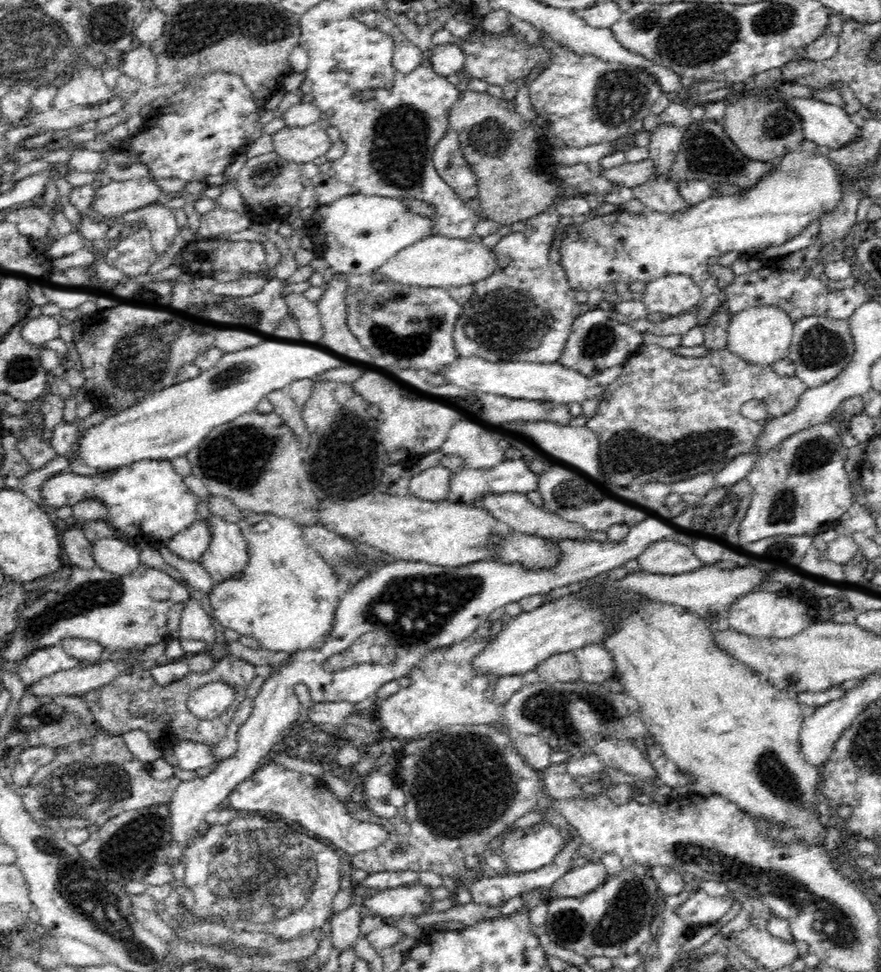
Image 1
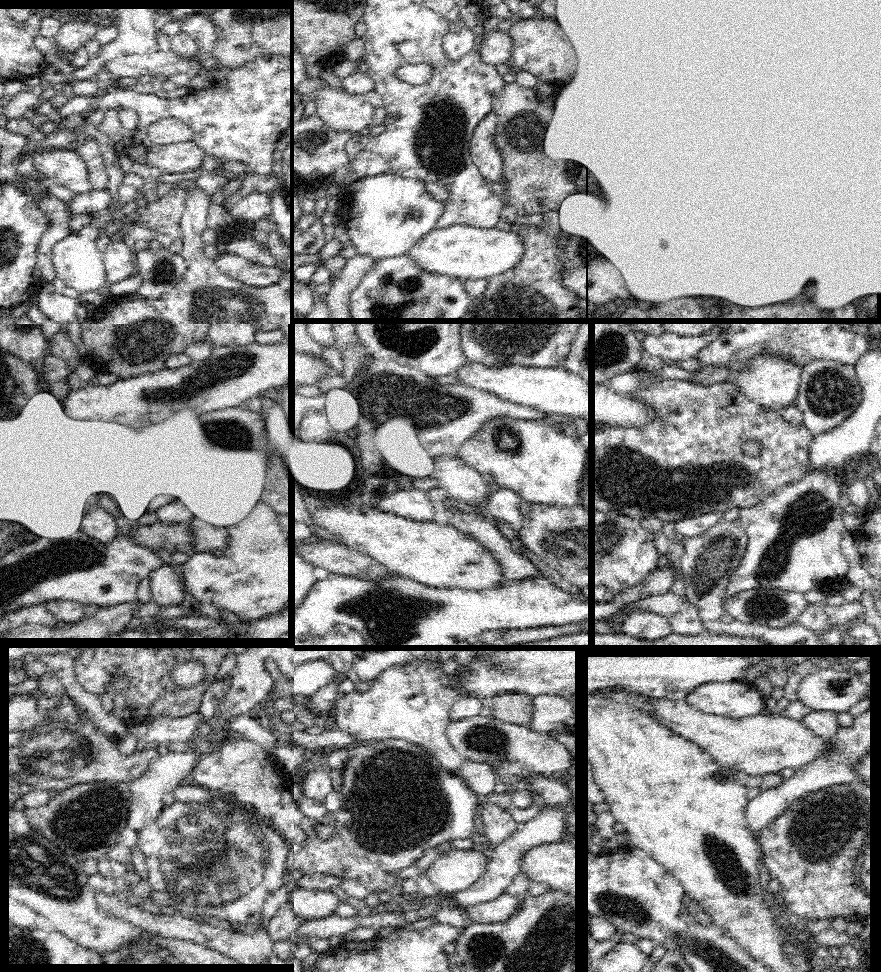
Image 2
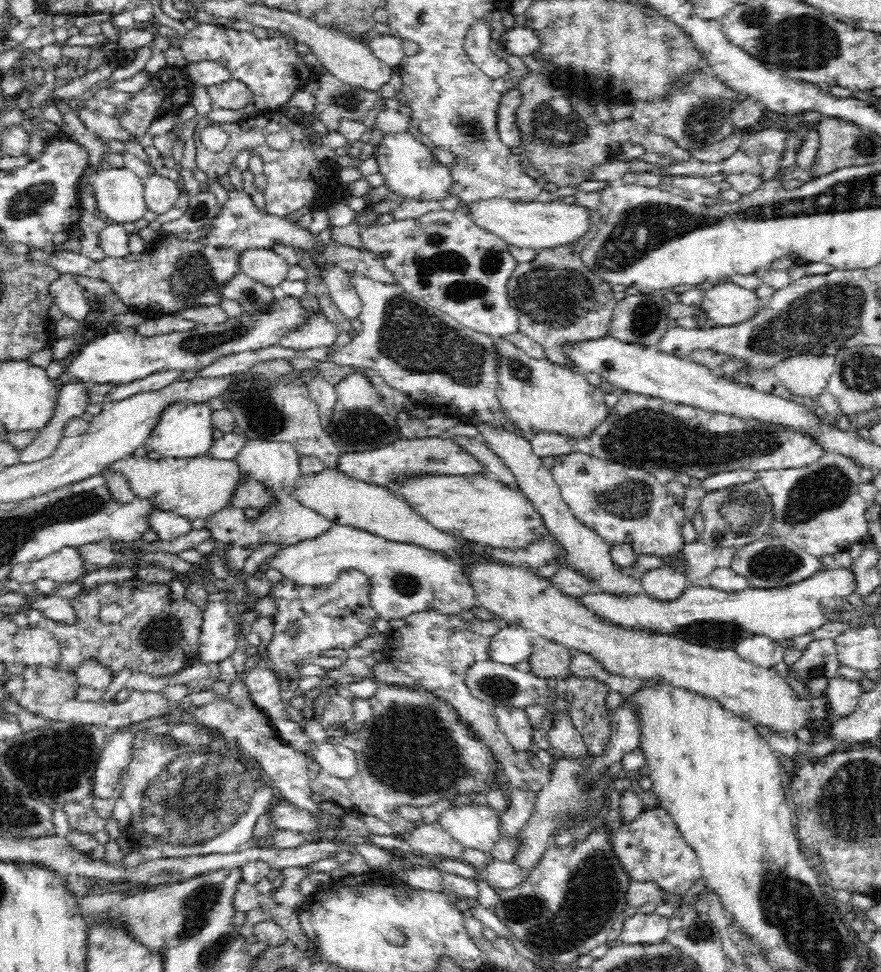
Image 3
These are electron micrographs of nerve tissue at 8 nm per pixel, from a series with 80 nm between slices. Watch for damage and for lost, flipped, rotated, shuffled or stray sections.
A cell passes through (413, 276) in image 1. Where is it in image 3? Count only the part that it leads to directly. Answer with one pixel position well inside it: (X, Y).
(538, 226)

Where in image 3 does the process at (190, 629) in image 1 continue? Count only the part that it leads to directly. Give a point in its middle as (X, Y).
(172, 526)

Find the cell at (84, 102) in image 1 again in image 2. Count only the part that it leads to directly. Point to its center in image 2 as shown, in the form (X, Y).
(137, 37)

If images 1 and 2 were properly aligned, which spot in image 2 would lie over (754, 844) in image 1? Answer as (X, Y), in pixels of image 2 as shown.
(681, 906)

